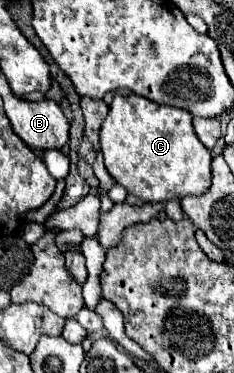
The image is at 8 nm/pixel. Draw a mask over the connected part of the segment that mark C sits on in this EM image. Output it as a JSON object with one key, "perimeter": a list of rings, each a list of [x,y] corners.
{"perimeter":[[[116,94],[114,96],[108,116],[102,122],[100,150],[104,154],[104,164],[110,176],[118,184],[122,184],[128,190],[128,194],[134,194],[142,198],[144,202],[168,202],[172,198],[184,198],[190,194],[196,196],[196,194],[202,194],[210,186],[212,154],[198,140],[192,128],[192,116],[186,110],[172,108],[166,104],[156,104],[138,94],[130,94],[130,96]]]}

